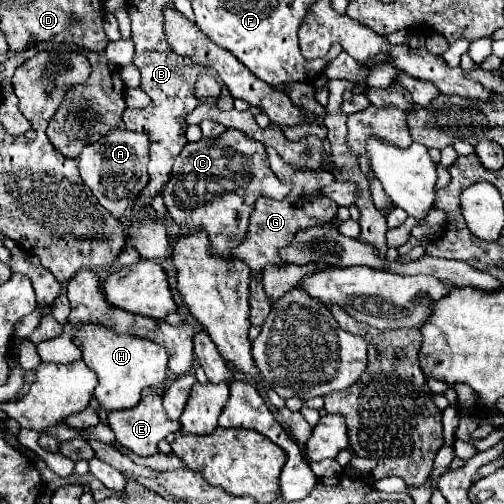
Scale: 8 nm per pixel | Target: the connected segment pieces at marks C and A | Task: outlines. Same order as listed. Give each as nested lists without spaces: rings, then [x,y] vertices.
[[[225,130],[219,138],[201,138],[181,150],[163,190],[163,202],[177,226],[187,232],[207,232],[209,252],[213,256],[229,256],[247,234],[249,216],[257,198],[267,196],[281,200],[289,192],[291,184],[281,182],[269,168],[267,152],[261,142],[237,130]]]
[[[117,128],[109,136],[105,136],[101,144],[85,146],[77,160],[83,182],[91,188],[91,192],[95,194],[99,204],[117,220],[121,220],[123,216],[129,214],[129,210],[137,202],[139,192],[145,188],[145,184],[149,180],[147,150],[149,150],[149,138],[145,134]]]

